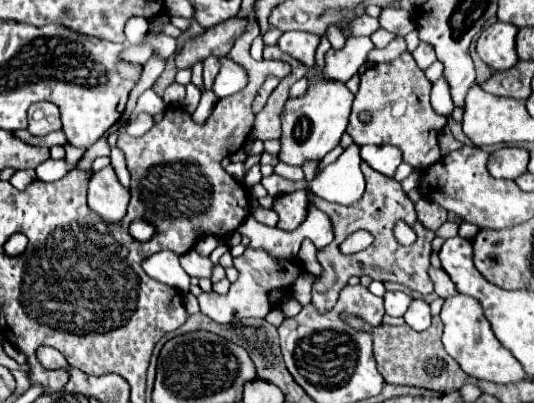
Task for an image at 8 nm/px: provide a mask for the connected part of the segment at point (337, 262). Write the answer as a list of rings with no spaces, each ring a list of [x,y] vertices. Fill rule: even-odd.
[[[361,163],[361,169],[363,169],[363,175],[367,179],[367,191],[365,195],[355,203],[355,205],[349,205],[349,207],[343,207],[343,205],[337,205],[337,203],[329,203],[325,199],[315,199],[315,205],[325,211],[333,223],[333,233],[335,233],[335,239],[323,249],[317,253],[317,259],[323,267],[323,273],[321,273],[321,279],[313,285],[313,305],[325,313],[329,311],[337,297],[339,297],[339,291],[347,285],[347,279],[351,275],[363,275],[367,273],[371,279],[377,279],[377,281],[393,281],[393,283],[401,283],[405,287],[411,287],[413,291],[419,291],[419,293],[433,293],[433,283],[427,275],[429,271],[429,255],[431,255],[431,241],[433,241],[433,231],[429,231],[427,227],[423,227],[417,219],[417,213],[415,213],[415,203],[407,197],[407,193],[403,191],[401,183],[397,183],[395,179],[391,177],[385,177],[377,171],[373,171],[367,163]],[[397,221],[405,221],[415,233],[417,233],[417,241],[409,247],[403,247],[395,235],[393,235],[393,227]],[[359,229],[365,229],[373,235],[373,245],[367,247],[365,251],[361,253],[355,253],[355,255],[343,255],[339,251],[339,245],[343,239],[347,239],[347,235],[359,231]]]

